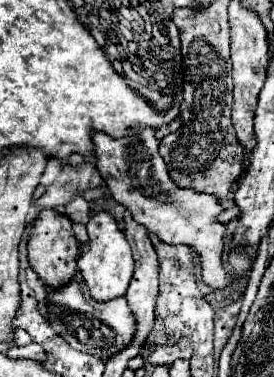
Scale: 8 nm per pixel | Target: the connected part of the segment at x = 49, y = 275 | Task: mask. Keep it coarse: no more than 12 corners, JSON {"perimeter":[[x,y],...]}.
{"perimeter":[[44,210],[28,240],[30,268],[46,288],[78,272],[72,220]]}

